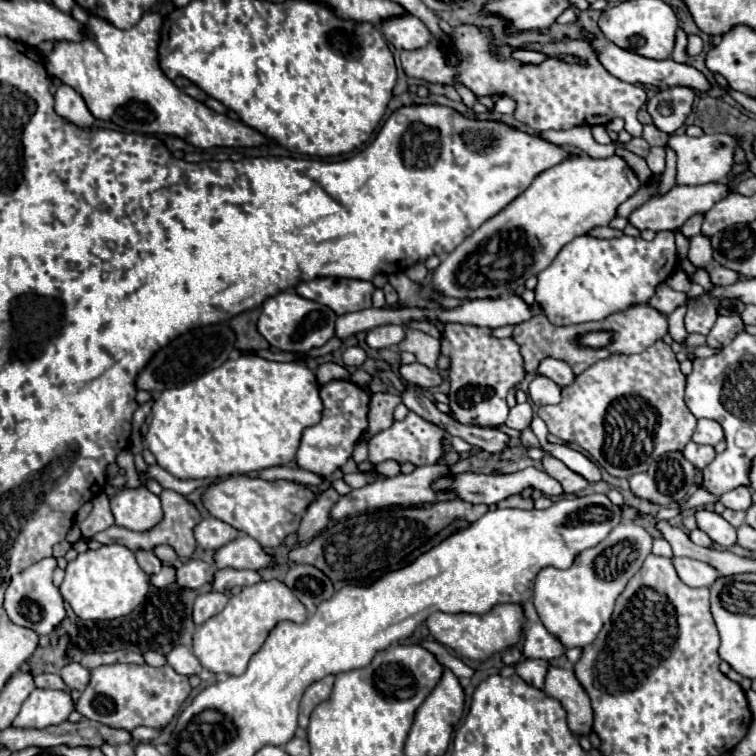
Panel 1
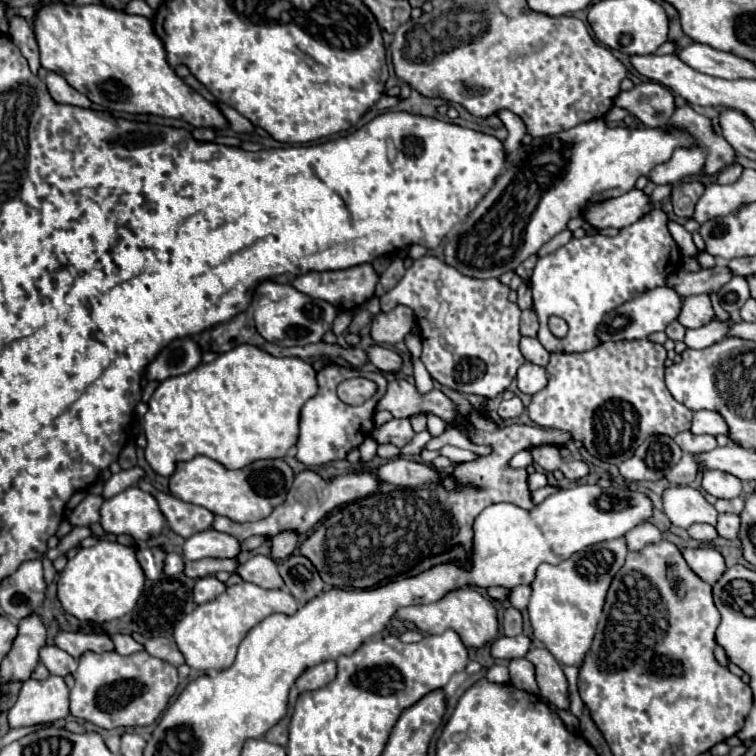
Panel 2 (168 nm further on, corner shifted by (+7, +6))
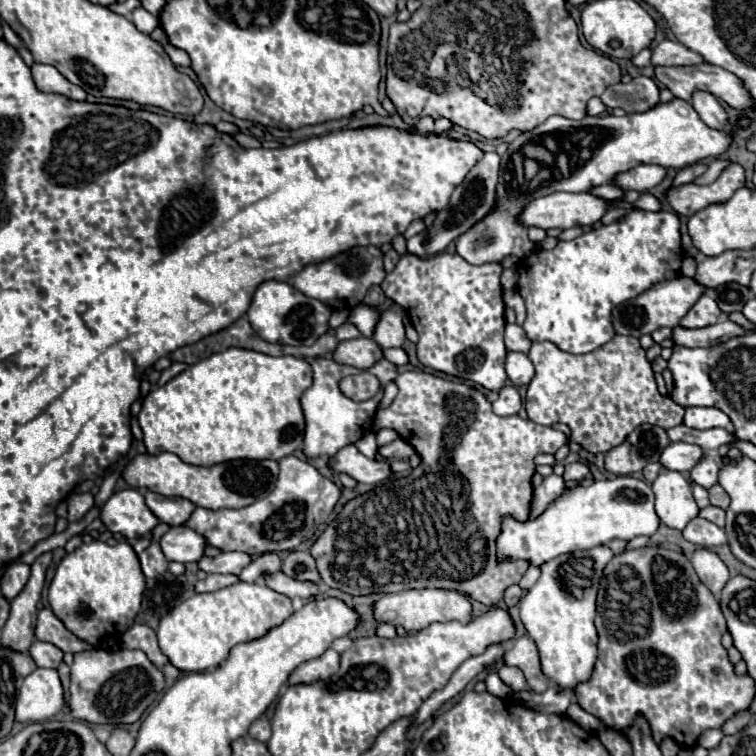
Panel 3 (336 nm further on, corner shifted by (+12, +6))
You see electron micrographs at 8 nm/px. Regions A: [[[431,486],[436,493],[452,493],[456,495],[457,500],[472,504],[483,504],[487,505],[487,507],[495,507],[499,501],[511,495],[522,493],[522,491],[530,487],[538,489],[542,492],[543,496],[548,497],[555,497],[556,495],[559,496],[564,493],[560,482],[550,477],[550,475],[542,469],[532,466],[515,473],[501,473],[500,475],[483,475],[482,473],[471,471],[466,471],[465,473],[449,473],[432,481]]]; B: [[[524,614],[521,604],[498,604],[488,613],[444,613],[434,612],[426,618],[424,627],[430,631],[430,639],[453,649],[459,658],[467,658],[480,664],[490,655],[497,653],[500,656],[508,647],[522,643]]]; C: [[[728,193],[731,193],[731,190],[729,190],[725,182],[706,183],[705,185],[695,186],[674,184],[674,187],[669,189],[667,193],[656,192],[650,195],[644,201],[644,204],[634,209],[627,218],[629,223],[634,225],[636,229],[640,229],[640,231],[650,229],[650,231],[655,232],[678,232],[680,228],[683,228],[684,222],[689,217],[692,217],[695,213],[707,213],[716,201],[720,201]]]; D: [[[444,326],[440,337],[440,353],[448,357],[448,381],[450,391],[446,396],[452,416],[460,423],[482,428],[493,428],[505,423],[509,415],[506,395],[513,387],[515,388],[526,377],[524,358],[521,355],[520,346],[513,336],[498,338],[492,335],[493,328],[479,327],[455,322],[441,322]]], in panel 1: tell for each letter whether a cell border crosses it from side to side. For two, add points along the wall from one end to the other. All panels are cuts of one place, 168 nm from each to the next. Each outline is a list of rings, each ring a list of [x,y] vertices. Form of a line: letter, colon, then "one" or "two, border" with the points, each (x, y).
A: one
B: one
C: one
D: one

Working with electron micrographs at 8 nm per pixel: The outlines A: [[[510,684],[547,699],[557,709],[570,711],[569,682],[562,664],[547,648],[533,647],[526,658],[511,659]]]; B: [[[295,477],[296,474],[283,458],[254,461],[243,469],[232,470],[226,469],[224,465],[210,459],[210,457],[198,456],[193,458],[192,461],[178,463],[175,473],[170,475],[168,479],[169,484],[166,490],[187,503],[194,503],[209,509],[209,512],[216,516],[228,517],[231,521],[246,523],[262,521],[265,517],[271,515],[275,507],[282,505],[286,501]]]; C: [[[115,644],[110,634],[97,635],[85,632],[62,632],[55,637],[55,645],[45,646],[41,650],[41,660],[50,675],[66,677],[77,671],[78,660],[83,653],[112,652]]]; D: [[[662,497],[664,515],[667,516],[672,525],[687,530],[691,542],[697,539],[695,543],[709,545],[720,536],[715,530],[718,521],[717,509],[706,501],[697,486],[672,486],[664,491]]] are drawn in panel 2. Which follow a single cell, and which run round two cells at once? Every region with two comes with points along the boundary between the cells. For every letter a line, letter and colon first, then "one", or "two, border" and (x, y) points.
A: two, border (526, 657), (534, 666), (535, 682), (540, 695)
B: one
C: two, border (55, 645), (68, 652), (77, 660)
D: two, border (714, 527), (707, 522), (699, 522), (691, 524), (687, 529)

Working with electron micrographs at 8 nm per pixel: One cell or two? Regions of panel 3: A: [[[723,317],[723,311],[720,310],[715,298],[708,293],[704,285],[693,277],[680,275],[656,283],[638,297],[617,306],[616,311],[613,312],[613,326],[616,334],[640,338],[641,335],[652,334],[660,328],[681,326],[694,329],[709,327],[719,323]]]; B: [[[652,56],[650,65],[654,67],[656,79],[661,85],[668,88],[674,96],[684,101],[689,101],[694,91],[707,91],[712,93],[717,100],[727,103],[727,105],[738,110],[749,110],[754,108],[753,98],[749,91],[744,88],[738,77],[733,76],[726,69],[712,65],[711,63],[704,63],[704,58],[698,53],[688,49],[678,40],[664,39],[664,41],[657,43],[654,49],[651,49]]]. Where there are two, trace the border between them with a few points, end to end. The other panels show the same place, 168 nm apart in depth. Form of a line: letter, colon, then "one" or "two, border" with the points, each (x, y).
A: two, border (707, 292), (685, 313), (679, 321), (679, 325)
B: two, border (703, 63), (658, 65), (655, 68)

